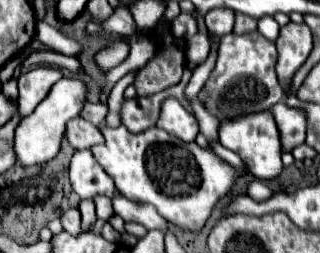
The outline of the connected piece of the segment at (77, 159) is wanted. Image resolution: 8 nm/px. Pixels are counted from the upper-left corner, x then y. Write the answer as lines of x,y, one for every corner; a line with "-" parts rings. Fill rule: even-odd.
90,150
74,152
70,160
70,182
80,198
92,198
96,194
112,196
116,192
112,178
100,168
100,164
96,164

